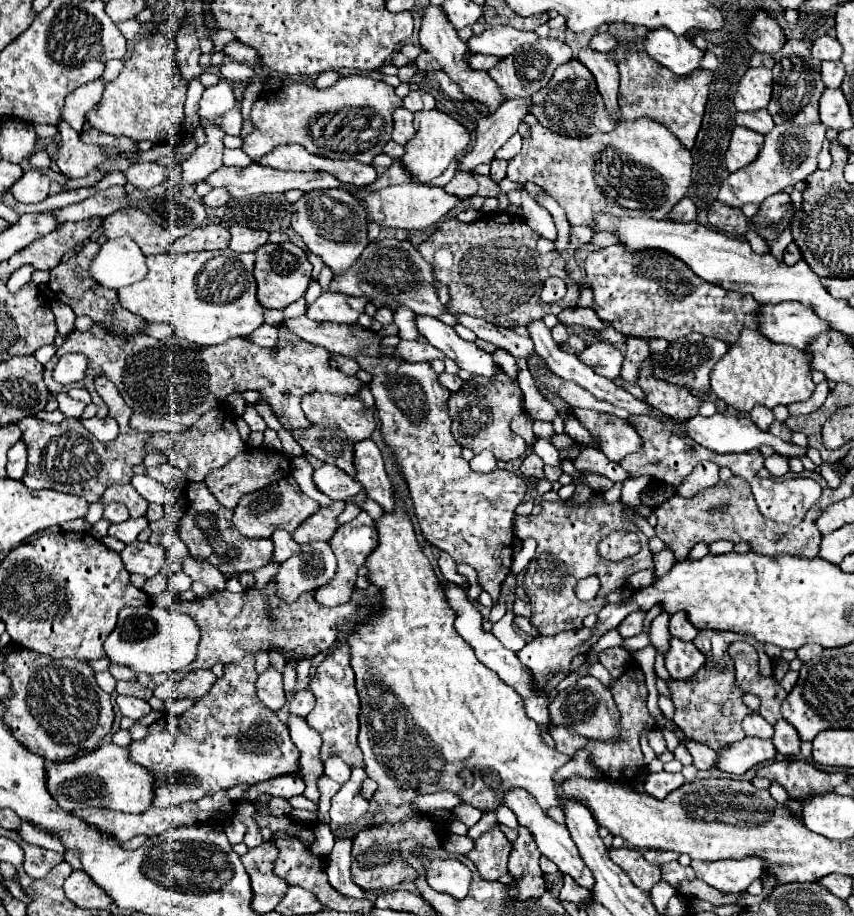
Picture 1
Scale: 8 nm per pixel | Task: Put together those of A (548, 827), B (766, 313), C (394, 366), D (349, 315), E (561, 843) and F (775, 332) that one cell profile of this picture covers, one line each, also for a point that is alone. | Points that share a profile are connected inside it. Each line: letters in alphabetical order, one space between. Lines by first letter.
A E
B F
C
D

